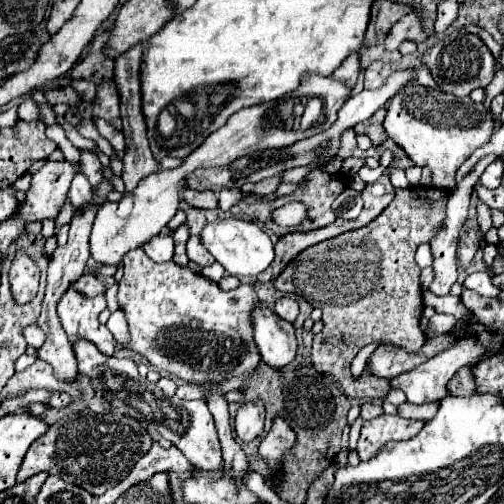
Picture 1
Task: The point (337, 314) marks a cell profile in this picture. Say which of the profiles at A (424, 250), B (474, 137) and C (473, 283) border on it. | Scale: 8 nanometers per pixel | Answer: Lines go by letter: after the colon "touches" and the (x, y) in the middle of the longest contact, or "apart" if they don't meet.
A: touches (416, 251)
B: touches (440, 188)
C: apart

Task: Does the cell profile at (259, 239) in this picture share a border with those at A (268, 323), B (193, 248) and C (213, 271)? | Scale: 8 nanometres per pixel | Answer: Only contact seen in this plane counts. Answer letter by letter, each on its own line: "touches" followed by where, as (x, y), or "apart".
A: apart
B: touches (206, 249)
C: touches (221, 265)

